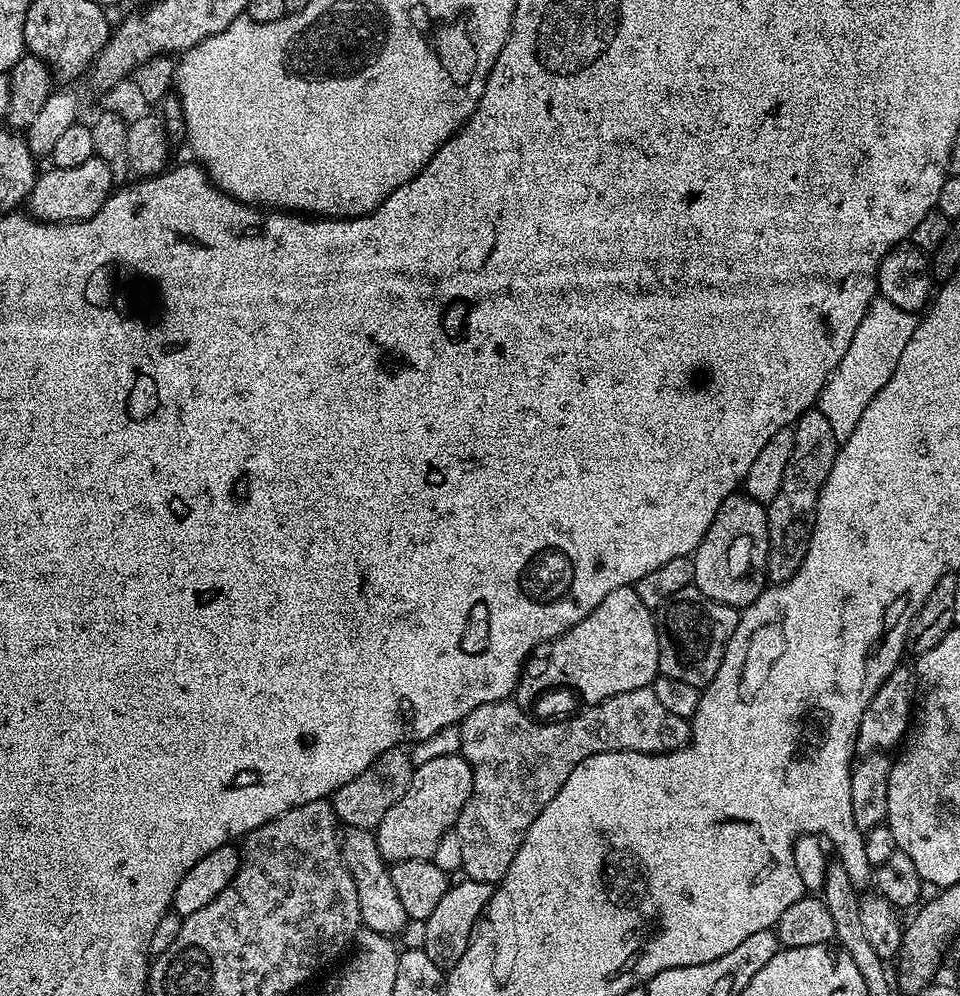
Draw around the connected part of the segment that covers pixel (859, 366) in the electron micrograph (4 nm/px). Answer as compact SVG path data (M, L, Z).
M883 298L870 302L868 313L862 322L858 322L854 338L850 338L846 354L842 354L842 362L838 362L820 392L819 410L826 414L826 422L830 422L830 430L834 430L837 441L842 442L854 430L854 426L858 426L862 410L866 410L874 394L878 394L878 390L890 382L890 374L894 374L894 366L898 366L898 358L902 358L902 350L906 350L906 342L910 342L910 334L914 334L917 323L913 313L898 310L894 302Z

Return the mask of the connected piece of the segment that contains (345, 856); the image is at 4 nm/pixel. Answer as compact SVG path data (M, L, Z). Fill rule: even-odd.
M345 827L339 833L340 857L350 870L350 878L354 878L354 886L358 890L358 910L360 911L360 923L369 932L377 932L389 938L401 935L409 922L402 901L394 891L392 873L386 867L386 862L378 850L375 831L367 828Z

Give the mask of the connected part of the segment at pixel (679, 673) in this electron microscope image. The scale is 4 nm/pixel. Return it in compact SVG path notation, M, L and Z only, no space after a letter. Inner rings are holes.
M695 586L686 590L678 590L674 598L670 598L655 613L656 629L658 630L658 650L660 651L659 675L686 682L699 690L703 689L718 674L722 666L722 658L730 638L740 621L740 612L726 606L722 602L714 602L714 598L706 598L706 594L699 592Z

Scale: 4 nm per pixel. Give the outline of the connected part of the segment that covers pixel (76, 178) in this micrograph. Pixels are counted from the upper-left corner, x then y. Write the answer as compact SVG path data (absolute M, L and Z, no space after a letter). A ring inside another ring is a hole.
M95 154L86 162L82 162L82 166L74 166L73 168L49 167L47 171L41 171L37 175L32 192L27 198L26 208L35 219L46 220L49 224L68 224L71 220L89 220L94 214L98 214L98 210L102 210L102 206L114 191L112 165L102 162Z

